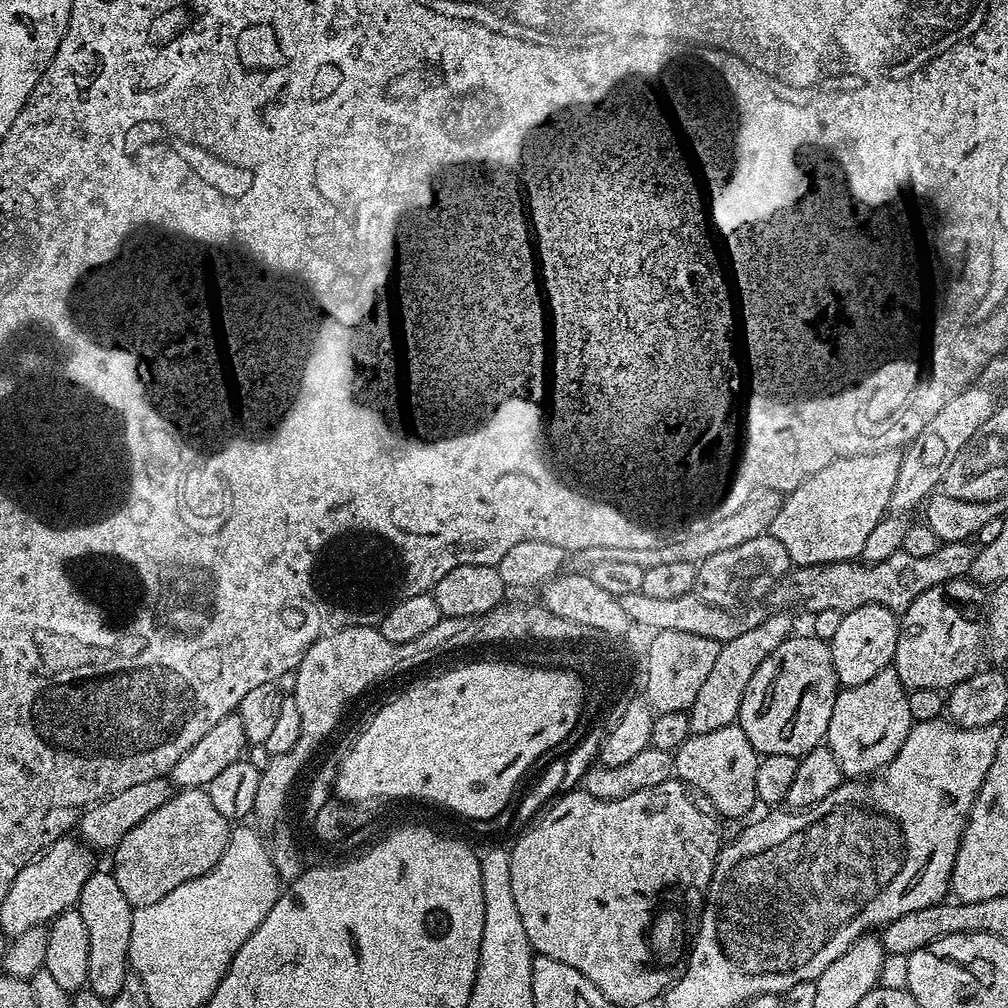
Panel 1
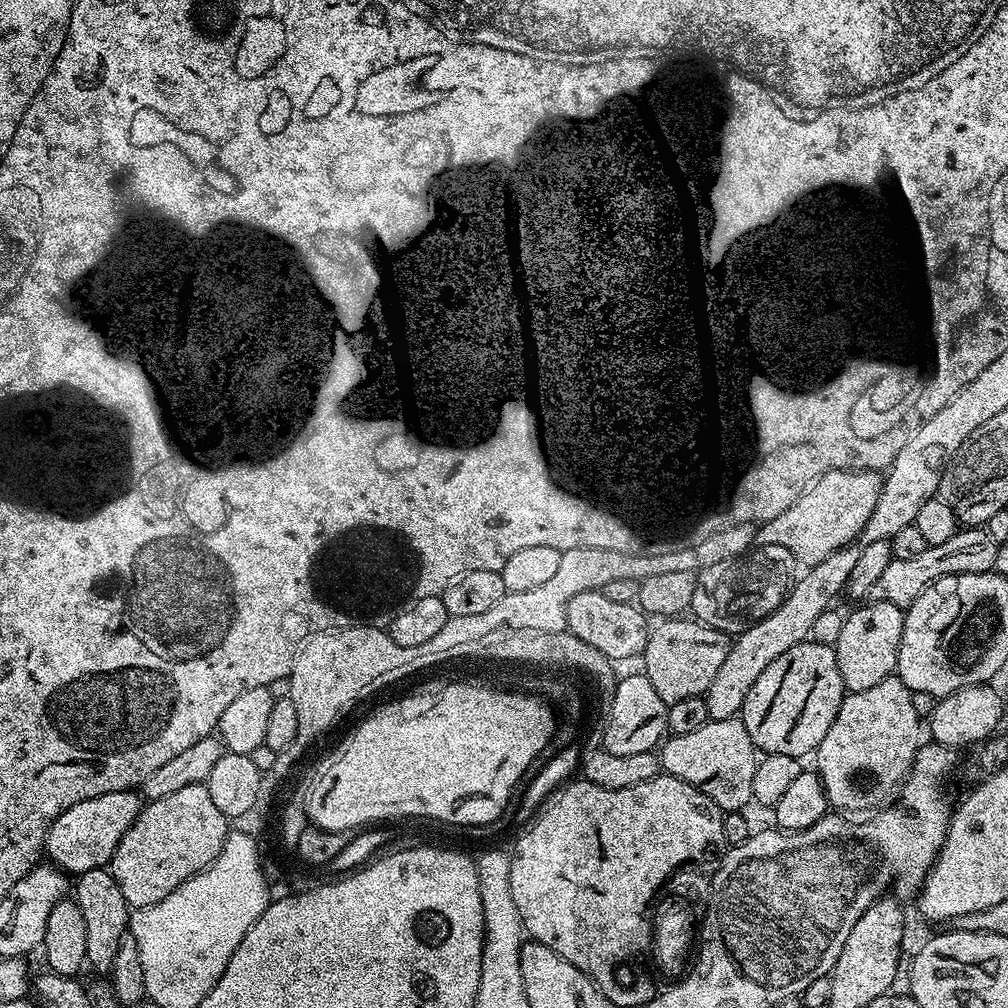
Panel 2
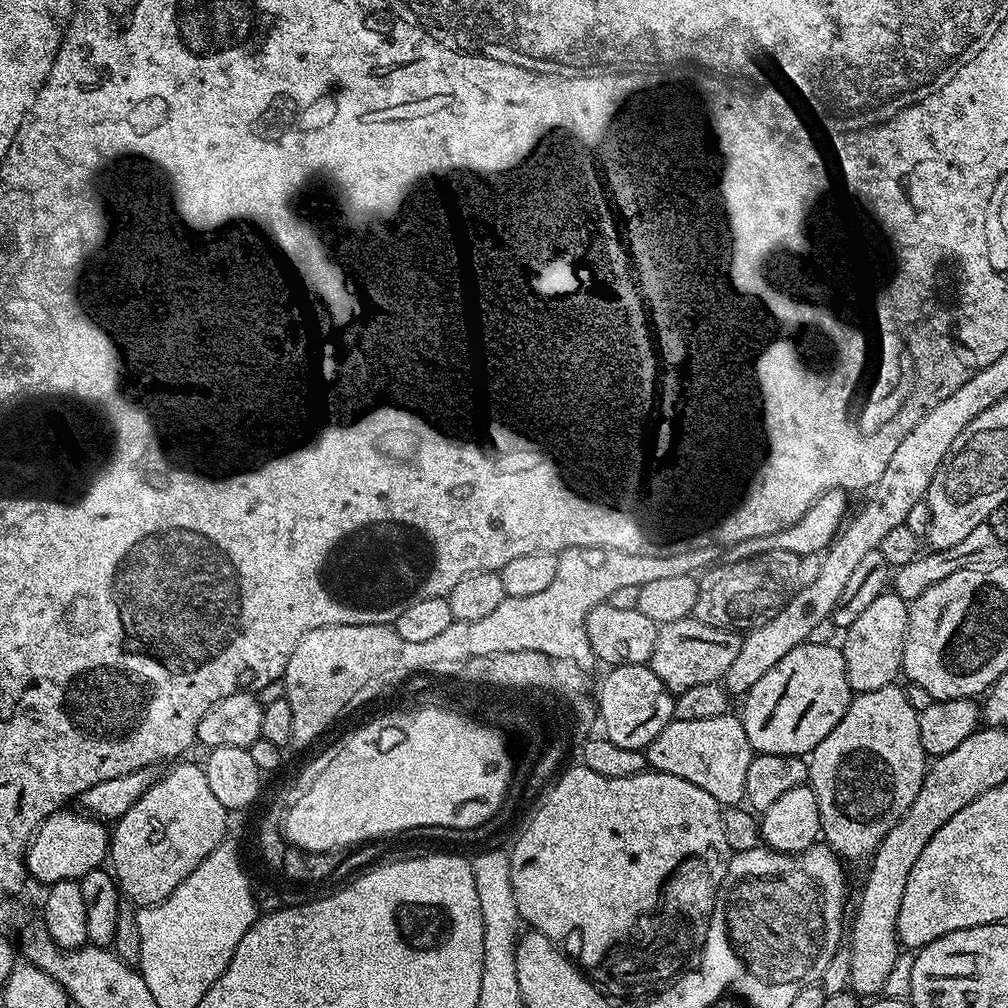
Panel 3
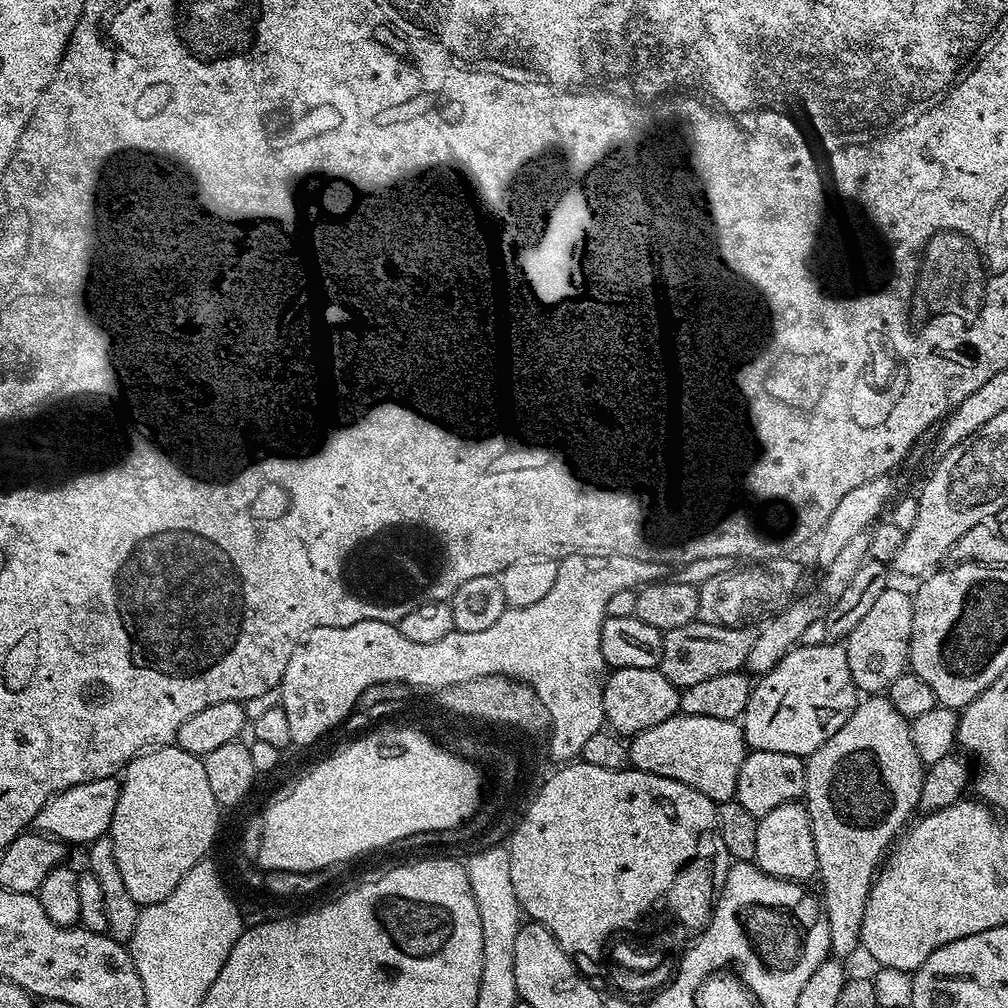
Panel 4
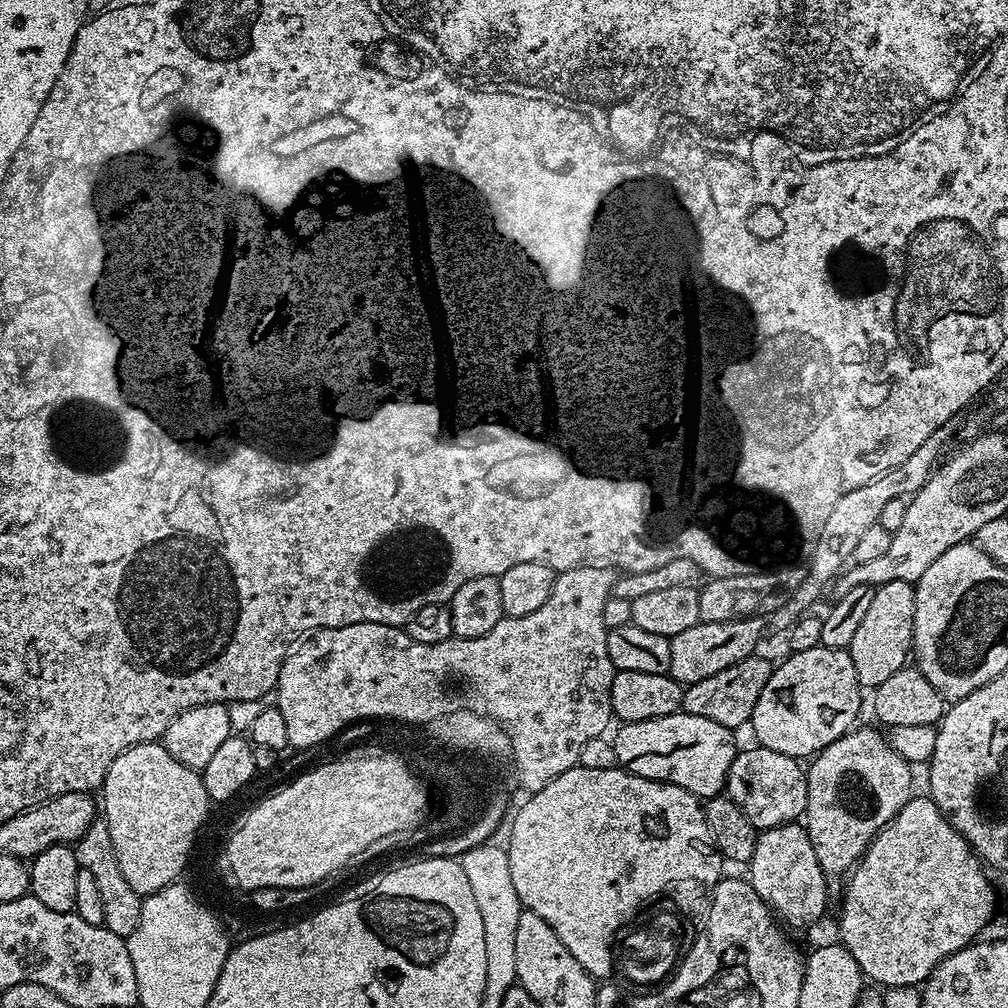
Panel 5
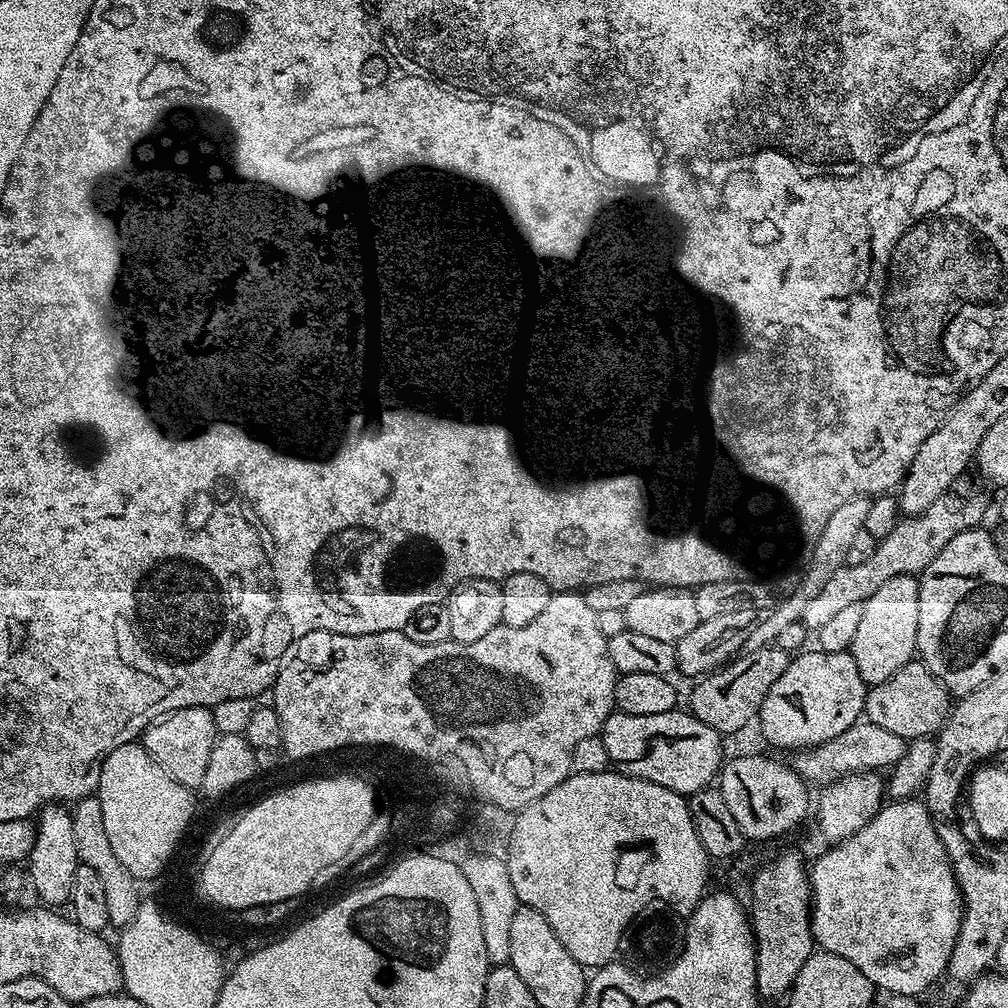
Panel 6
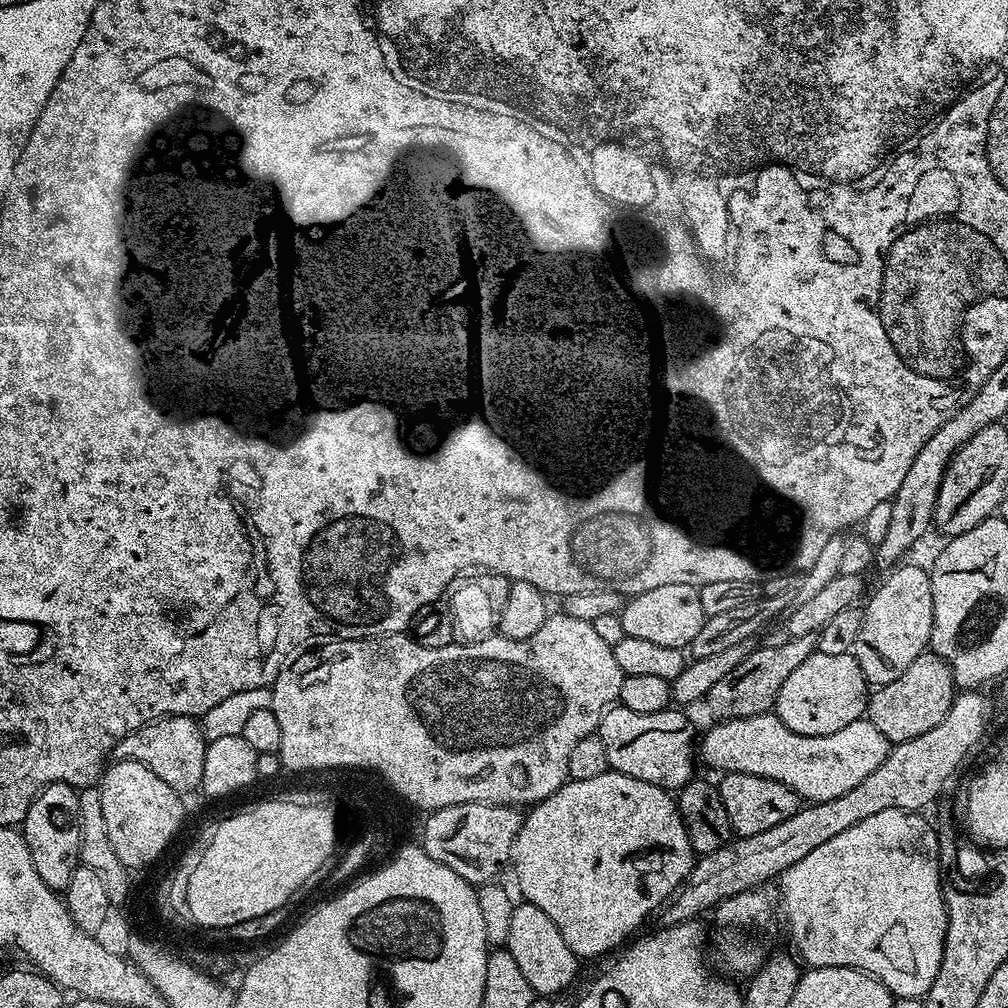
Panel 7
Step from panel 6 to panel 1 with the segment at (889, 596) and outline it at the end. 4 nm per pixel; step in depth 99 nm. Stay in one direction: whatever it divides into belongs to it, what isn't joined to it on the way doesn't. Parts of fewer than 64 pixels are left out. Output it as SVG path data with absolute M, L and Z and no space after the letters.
M867 604L858 606L858 610L843 613L838 622L838 631L830 641L837 685L844 688L860 686L884 667L891 665L896 659L899 633L900 621L897 613L886 606Z

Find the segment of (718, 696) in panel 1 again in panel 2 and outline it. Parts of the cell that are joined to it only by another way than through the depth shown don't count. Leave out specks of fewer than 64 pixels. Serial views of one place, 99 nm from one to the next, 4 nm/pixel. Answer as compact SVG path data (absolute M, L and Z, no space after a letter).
M849 546L840 548L830 558L822 562L811 565L808 572L799 577L793 583L791 592L778 610L774 610L766 618L762 618L756 624L750 624L743 632L739 633L732 640L730 654L726 654L726 662L718 669L718 675L714 677L714 682L710 682L707 692L703 698L706 702L709 720L725 720L731 716L739 717L744 711L746 694L754 682L762 675L762 670L778 658L778 654L786 654L790 646L798 646L810 637L810 626L814 626L814 621L818 619L818 614L822 610L833 607L836 595L845 591L850 570L858 563L860 548Z

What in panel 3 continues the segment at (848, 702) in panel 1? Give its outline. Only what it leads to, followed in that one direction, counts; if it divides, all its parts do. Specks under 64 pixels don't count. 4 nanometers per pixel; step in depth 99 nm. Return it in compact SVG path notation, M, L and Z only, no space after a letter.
M893 682L879 690L855 695L838 726L812 749L808 758L808 785L818 799L821 835L841 861L871 857L885 834L913 804L928 765L919 725L919 713L910 706L907 691Z

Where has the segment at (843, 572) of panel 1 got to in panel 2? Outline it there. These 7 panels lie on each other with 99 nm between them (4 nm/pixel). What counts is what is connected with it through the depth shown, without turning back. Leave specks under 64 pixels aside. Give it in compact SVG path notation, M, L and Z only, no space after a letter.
M964 526L957 530L952 537L948 537L947 541L941 545L929 545L926 550L922 550L922 554L918 554L914 558L898 558L892 560L890 566L886 566L886 570L882 573L882 578L878 578L878 582L874 582L870 596L873 601L881 600L882 602L890 602L899 608L908 609L909 606L920 597L930 585L938 578L943 576L957 576L963 572L990 572L995 566L997 544L994 538L990 538L987 527L984 526Z

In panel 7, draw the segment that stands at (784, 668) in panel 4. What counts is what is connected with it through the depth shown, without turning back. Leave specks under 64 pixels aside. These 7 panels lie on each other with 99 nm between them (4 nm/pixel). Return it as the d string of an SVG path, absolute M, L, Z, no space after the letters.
M813 652L786 682L782 682L782 690L778 690L778 698L774 705L774 714L794 734L817 736L818 734L834 734L834 730L842 730L842 726L850 726L850 722L861 719L868 711L870 685L862 674L862 666L858 666L852 652L846 654L822 654Z

